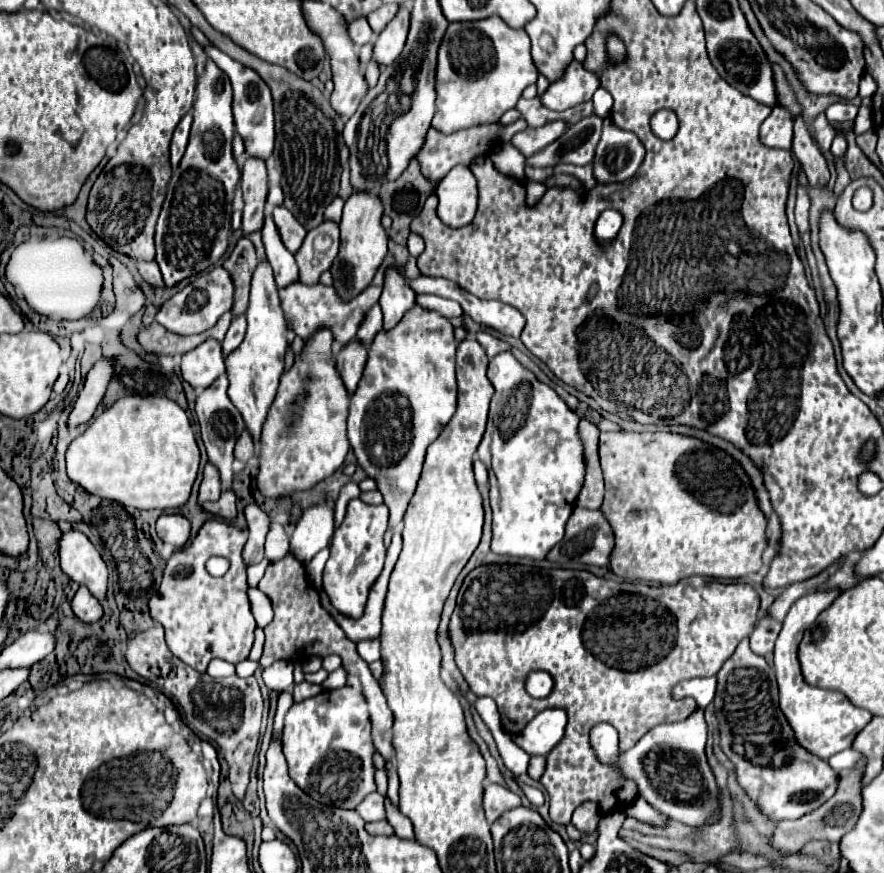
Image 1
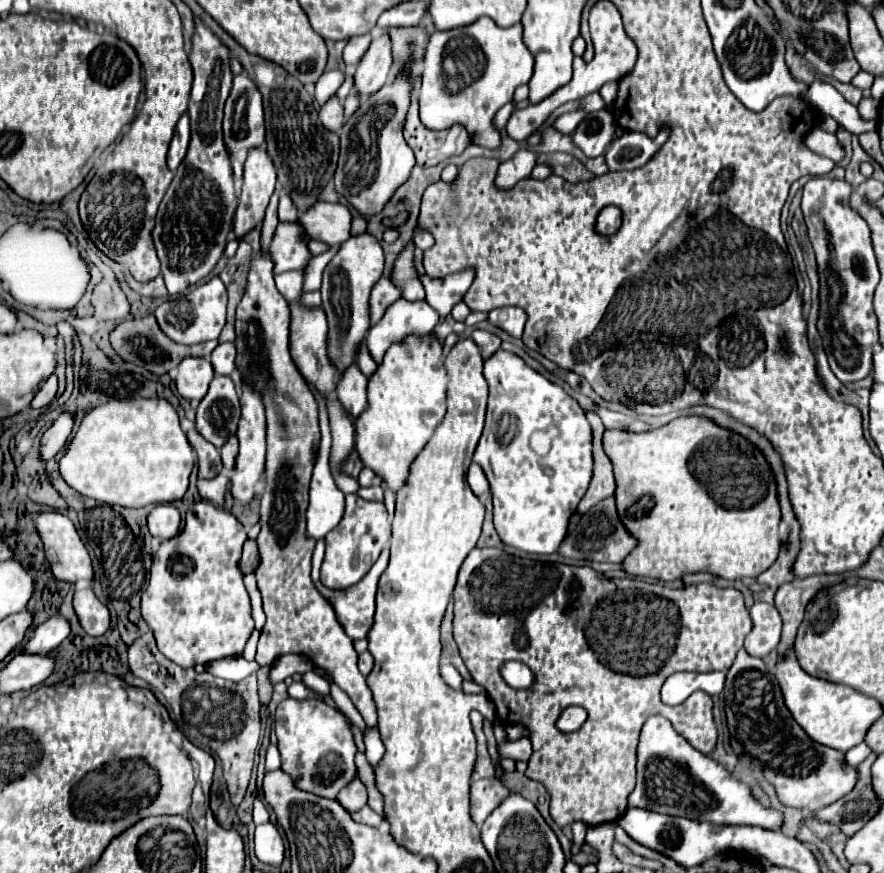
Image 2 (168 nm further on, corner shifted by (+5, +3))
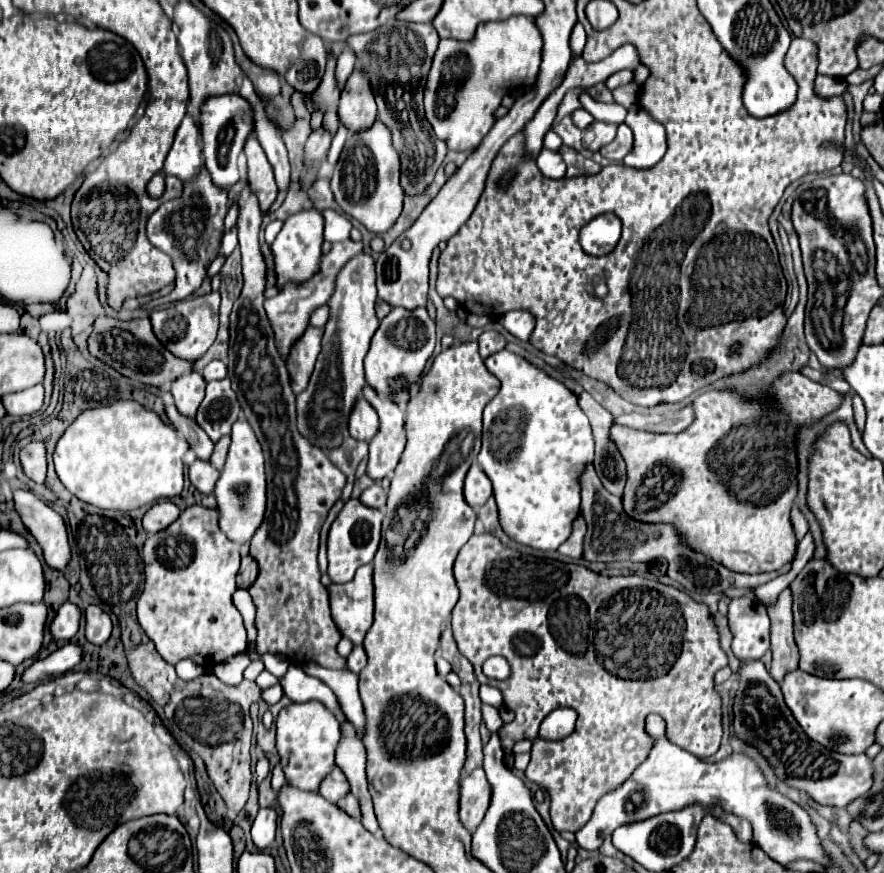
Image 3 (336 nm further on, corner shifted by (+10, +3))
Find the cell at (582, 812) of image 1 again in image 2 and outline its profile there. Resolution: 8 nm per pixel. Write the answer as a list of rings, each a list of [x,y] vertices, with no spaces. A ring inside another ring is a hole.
[[[573,823],[571,828],[573,833],[571,853],[576,855],[581,851],[581,845],[583,845],[583,841],[585,841],[585,833],[587,833],[587,827],[585,827],[583,823]]]

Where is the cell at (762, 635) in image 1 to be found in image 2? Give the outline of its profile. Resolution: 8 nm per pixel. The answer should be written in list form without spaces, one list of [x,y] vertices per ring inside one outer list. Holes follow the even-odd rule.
[[[759,601],[749,609],[749,617],[753,621],[753,629],[745,637],[745,651],[753,657],[765,657],[781,639],[781,615],[775,605]]]

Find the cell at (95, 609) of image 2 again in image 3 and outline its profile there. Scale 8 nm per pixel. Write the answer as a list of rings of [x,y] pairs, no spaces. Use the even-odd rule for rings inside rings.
[[[88,605],[84,609],[84,617],[86,617],[86,639],[94,645],[106,643],[112,633],[110,615],[98,605]]]

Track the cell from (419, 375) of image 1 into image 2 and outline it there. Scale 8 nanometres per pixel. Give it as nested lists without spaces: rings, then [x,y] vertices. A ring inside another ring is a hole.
[[[429,335],[425,343],[409,339],[409,343],[395,343],[377,367],[369,381],[369,407],[357,425],[357,453],[365,467],[383,477],[385,485],[399,491],[409,475],[409,465],[425,447],[437,423],[445,415],[447,377],[443,367],[443,347]]]

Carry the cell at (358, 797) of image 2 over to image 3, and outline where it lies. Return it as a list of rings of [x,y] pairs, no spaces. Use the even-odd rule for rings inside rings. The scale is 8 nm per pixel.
[[[334,767],[334,771],[322,781],[320,785],[320,795],[328,799],[330,803],[338,803],[344,795],[348,795],[348,779],[344,779],[344,773]]]

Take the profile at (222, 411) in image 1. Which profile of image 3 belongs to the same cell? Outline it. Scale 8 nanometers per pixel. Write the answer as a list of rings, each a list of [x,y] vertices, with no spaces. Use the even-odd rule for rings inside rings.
[[[230,379],[210,381],[206,397],[198,407],[196,423],[216,443],[222,435],[230,435],[230,427],[238,419],[238,411],[240,405],[236,393],[230,389]]]

